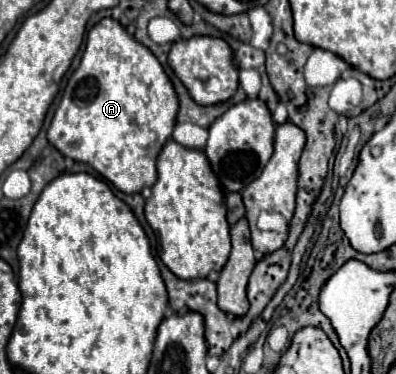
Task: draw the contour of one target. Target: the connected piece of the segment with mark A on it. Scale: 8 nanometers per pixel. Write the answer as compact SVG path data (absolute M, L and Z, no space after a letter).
M103 18L87 34L81 64L67 80L61 102L47 130L47 138L63 156L69 156L77 162L87 162L117 190L133 194L155 184L155 162L163 144L171 138L177 112L179 100L175 88L153 52L137 42L115 18Z

